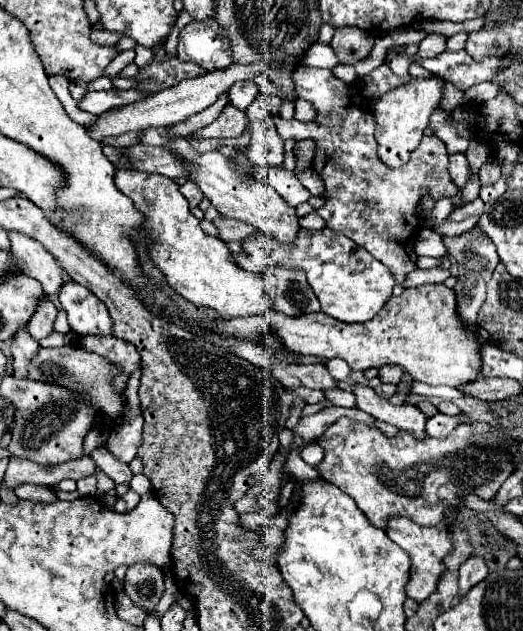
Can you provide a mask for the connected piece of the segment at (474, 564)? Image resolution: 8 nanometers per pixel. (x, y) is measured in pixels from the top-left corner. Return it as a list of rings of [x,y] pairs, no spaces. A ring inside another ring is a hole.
[[[471,556],[459,566],[459,598],[463,598],[475,584],[487,576],[487,564],[479,556]]]

